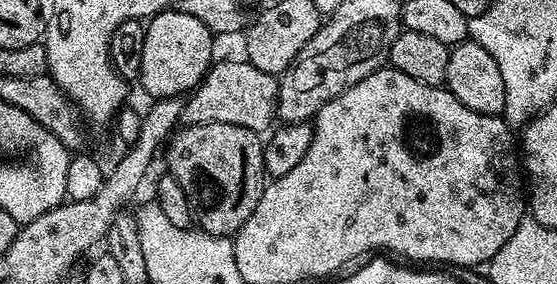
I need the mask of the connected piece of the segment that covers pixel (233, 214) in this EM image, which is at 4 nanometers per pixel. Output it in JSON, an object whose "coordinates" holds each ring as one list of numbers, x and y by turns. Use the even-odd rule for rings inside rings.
{"coordinates":[[222,122,177,127,167,141,167,171,182,186,199,231,231,237,254,214,266,187,261,137,242,126]]}

